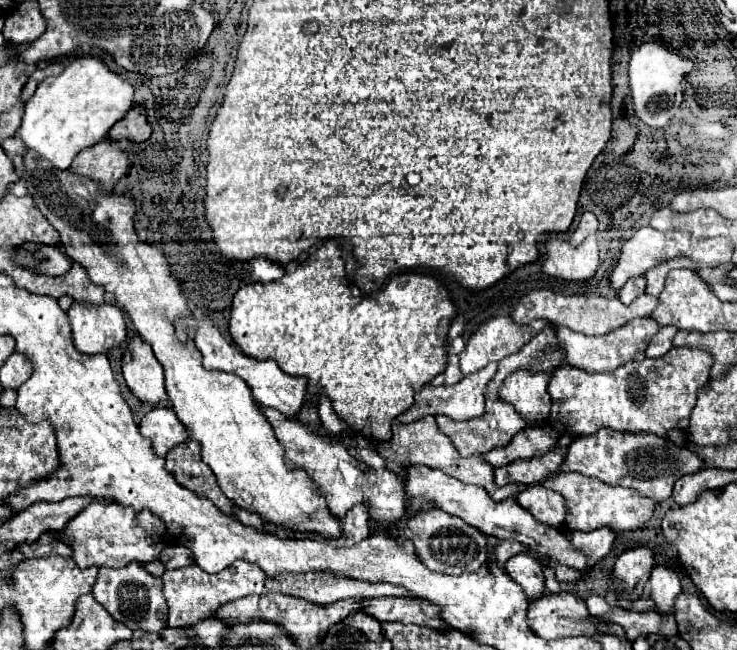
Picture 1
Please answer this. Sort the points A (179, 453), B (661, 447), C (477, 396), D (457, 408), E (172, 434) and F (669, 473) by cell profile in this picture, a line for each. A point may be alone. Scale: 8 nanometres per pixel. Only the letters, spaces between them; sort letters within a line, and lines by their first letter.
A
B F
C D
E

